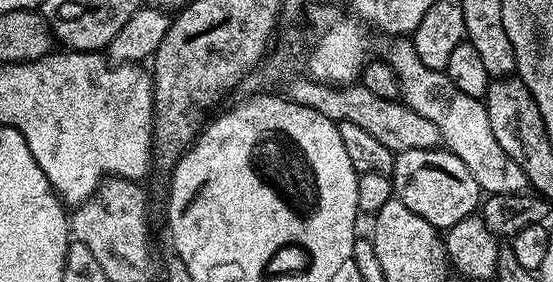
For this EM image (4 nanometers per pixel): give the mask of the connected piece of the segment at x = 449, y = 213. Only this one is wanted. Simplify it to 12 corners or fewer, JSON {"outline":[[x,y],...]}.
{"outline":[[451,152],[397,153],[394,196],[436,229],[480,204],[476,178]]}

